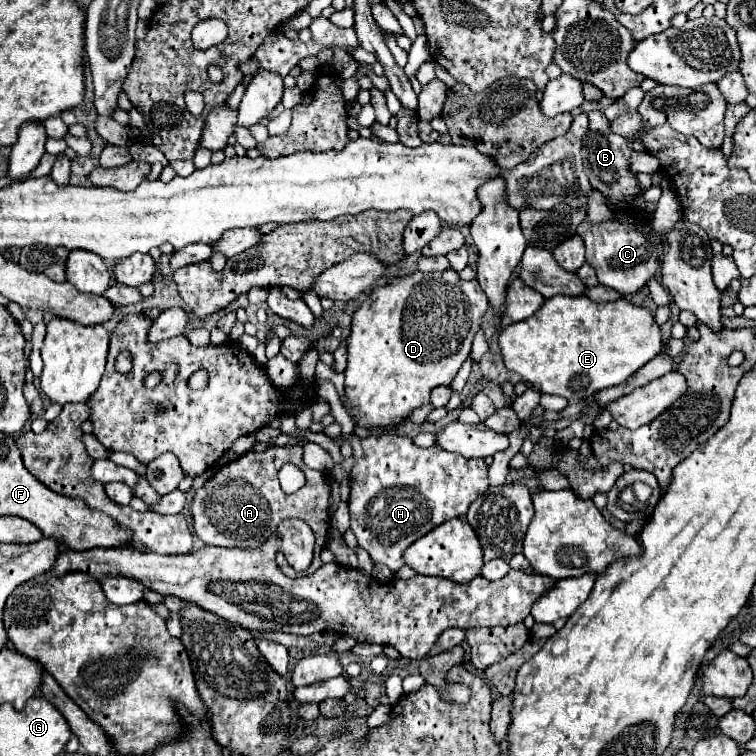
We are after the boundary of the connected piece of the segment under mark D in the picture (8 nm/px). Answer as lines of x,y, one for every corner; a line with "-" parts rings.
445,269
445,271
433,273
433,275
423,275
421,271
417,271
417,273
413,273
413,275
395,277
395,279
387,281
385,285
379,285
379,287
371,289
369,297
359,305
359,309
357,309
355,315
353,315
351,335
349,335
349,339
347,339
349,363
347,363
347,369
345,369
345,399
343,399
343,403
347,403
347,405
351,407
351,417
355,419
355,423
357,423
359,427
371,427
371,429
395,425
395,423
407,419
407,415
411,413
411,409
429,403
431,391
433,391
437,385
451,385
451,381
453,381
455,375
459,373
461,365
463,365
465,359
469,357
473,337
475,337
475,333
481,329
483,313
487,311
487,307
489,307
489,303
487,303
485,295
479,291
477,281
465,281
465,279
461,279
455,269

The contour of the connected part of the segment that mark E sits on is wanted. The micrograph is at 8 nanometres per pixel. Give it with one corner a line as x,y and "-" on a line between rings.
555,295
547,299
533,317
505,327
499,335
499,347
507,369
521,375
521,379
537,391
561,395
565,399
587,399
605,387
621,385
623,381
627,381
637,369
659,355
659,351
663,349
663,339
653,313
645,307
633,305
627,299
595,303
585,295

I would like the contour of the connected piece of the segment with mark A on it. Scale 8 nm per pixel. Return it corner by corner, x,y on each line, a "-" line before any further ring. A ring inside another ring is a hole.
265,451
261,455
243,455
243,459
235,459
223,465
215,473
215,477
211,477
201,489
197,489
191,503
193,527
197,537
205,545
253,549
261,541
265,541
271,535
271,531
275,531
279,521
297,517
305,521
315,533
315,557
311,567
307,569
307,573
315,573
323,565
319,553
327,543
329,501
331,501
331,485
327,481
327,473
305,467
299,455
273,455
273,451
-
285,463
299,465
307,477
305,485
293,495
283,493
277,479
277,473

